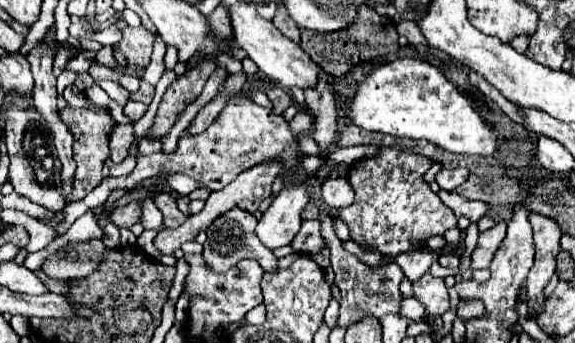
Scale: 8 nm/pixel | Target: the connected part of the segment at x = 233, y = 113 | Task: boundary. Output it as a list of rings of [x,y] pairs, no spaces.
[[[236,92],[228,98],[226,106],[216,116],[216,120],[204,130],[204,134],[190,134],[186,128],[182,132],[178,148],[174,152],[170,152],[170,154],[160,152],[158,156],[156,154],[138,156],[136,168],[132,174],[120,176],[120,178],[108,176],[106,180],[102,180],[102,184],[98,184],[98,188],[88,192],[82,200],[66,204],[66,208],[62,210],[62,222],[56,226],[56,234],[64,236],[70,230],[70,226],[74,224],[74,220],[78,220],[84,212],[100,208],[112,190],[116,190],[116,188],[130,190],[136,184],[140,184],[144,178],[152,178],[158,174],[186,174],[186,176],[194,178],[202,188],[222,190],[240,172],[252,168],[254,164],[268,162],[268,160],[280,160],[284,164],[284,168],[288,170],[288,168],[296,166],[296,156],[298,156],[298,144],[290,134],[288,122],[282,116],[274,114],[270,108],[264,108],[264,106],[258,106],[256,102],[252,102],[244,92]]]

